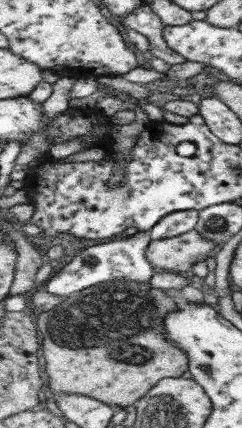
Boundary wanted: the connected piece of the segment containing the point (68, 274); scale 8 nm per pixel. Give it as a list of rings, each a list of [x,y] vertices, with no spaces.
[[[133,231],[131,237],[86,248],[63,268],[56,270],[47,280],[45,289],[50,294],[67,298],[91,286],[118,279],[148,284],[155,273],[147,258],[147,249],[152,242],[150,232]]]

